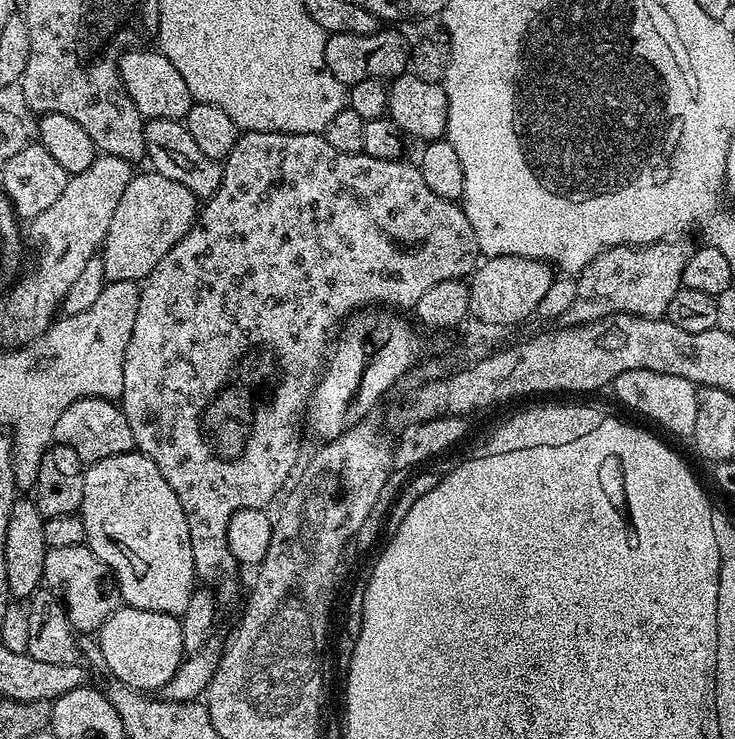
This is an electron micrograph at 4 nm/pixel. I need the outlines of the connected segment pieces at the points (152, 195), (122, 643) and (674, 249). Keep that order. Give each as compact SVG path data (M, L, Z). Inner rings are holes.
M151 170L133 175L130 186L126 186L114 218L110 218L110 230L99 253L108 282L144 281L158 266L158 262L170 249L191 230L198 215L198 197L182 182L162 178L162 174Z
M121 606L100 627L98 639L108 672L128 688L145 694L155 693L155 688L162 690L186 659L180 617L154 610Z
M669 238L657 244L623 244L604 249L578 273L578 298L574 298L574 306L570 306L567 323L589 324L619 312L663 317L668 311L670 298L674 298L682 286L682 270L690 255L690 248L676 243L680 242Z

